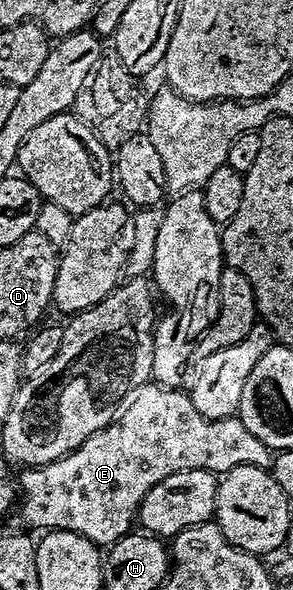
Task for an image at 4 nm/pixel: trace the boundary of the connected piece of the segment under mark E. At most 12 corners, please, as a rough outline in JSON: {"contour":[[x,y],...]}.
{"contour":[[150,382],[116,420],[26,467],[33,528],[108,546],[192,468],[268,469],[240,418]]}

